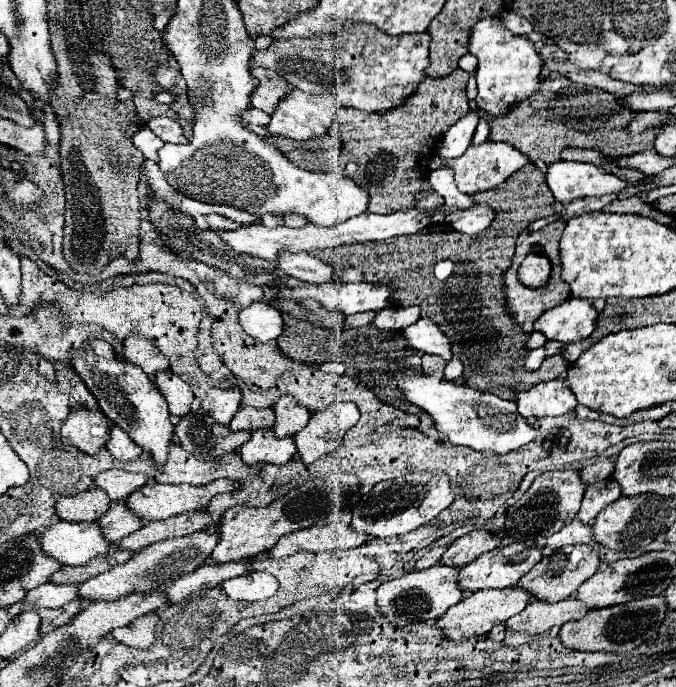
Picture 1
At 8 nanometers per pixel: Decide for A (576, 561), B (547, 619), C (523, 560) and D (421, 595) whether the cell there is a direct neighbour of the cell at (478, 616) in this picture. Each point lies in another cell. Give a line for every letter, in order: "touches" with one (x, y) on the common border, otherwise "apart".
A: touches (527, 590)
B: touches (519, 611)
C: touches (490, 588)
D: touches (451, 607)

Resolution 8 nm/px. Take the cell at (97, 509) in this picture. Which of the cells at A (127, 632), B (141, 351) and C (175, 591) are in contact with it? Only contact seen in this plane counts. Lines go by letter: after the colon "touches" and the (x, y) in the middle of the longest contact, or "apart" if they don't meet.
A: apart
B: apart
C: apart

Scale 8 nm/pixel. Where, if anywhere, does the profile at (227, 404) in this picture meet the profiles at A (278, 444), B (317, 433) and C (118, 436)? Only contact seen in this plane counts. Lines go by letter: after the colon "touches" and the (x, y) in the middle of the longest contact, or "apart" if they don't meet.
A: apart
B: apart
C: apart

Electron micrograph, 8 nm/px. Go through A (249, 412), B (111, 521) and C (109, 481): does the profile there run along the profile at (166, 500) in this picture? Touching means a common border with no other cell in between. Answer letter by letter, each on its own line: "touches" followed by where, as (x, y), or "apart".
A: apart
B: touches (134, 511)
C: touches (138, 489)

